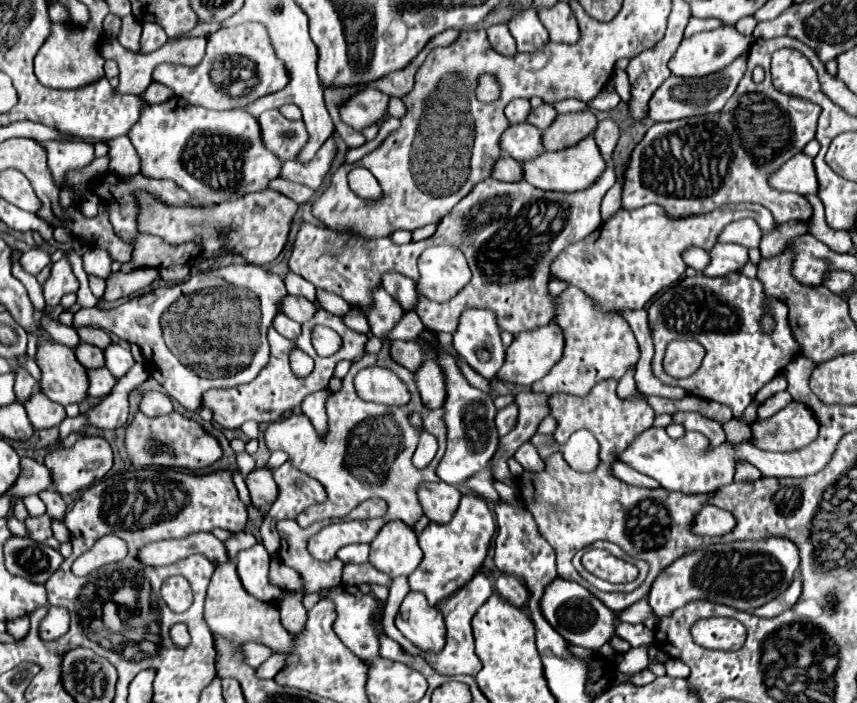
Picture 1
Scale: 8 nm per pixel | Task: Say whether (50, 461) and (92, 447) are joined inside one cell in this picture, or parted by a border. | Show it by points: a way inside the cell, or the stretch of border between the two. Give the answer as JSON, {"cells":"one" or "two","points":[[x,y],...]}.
{"cells":"one","points":[[74,459]]}

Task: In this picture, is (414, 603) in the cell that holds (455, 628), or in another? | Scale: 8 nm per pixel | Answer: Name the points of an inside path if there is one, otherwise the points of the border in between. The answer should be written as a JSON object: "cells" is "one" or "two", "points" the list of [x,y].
{"cells":"two","points":[[426,657],[427,654],[437,654],[437,652],[442,651],[445,645],[446,626],[444,616],[440,610],[437,610],[436,606]]}

